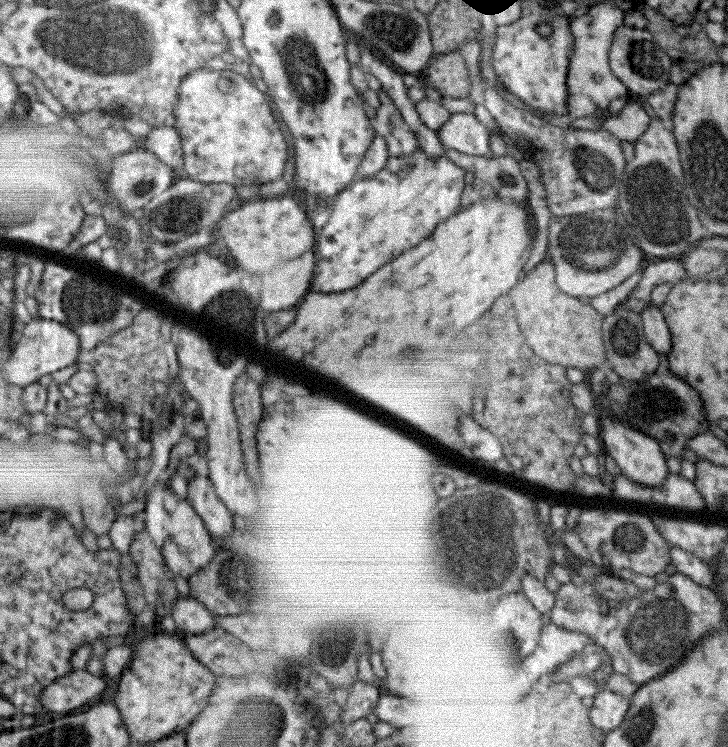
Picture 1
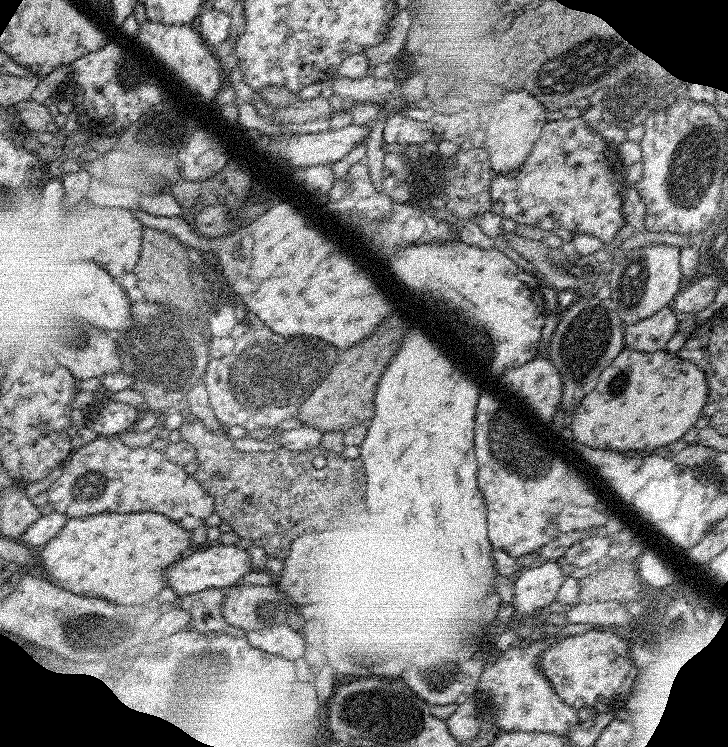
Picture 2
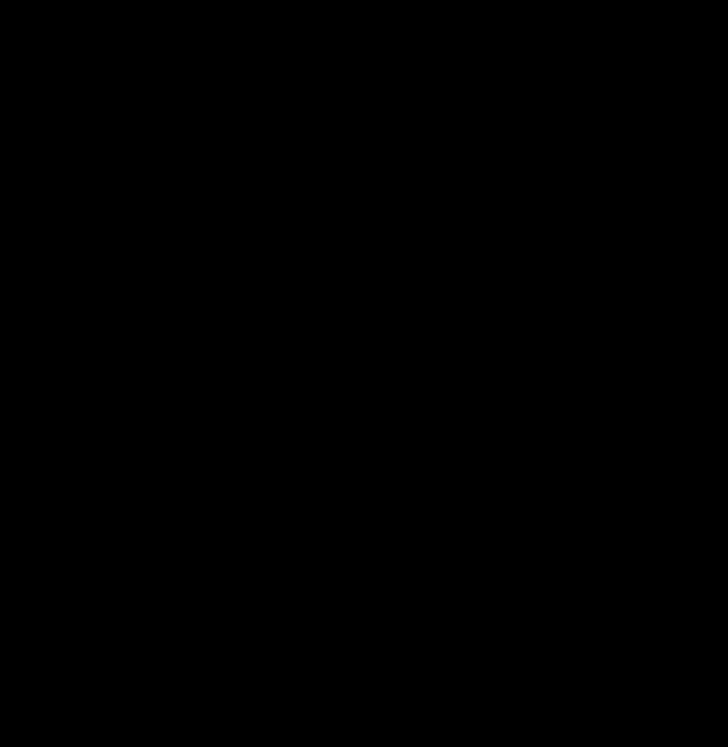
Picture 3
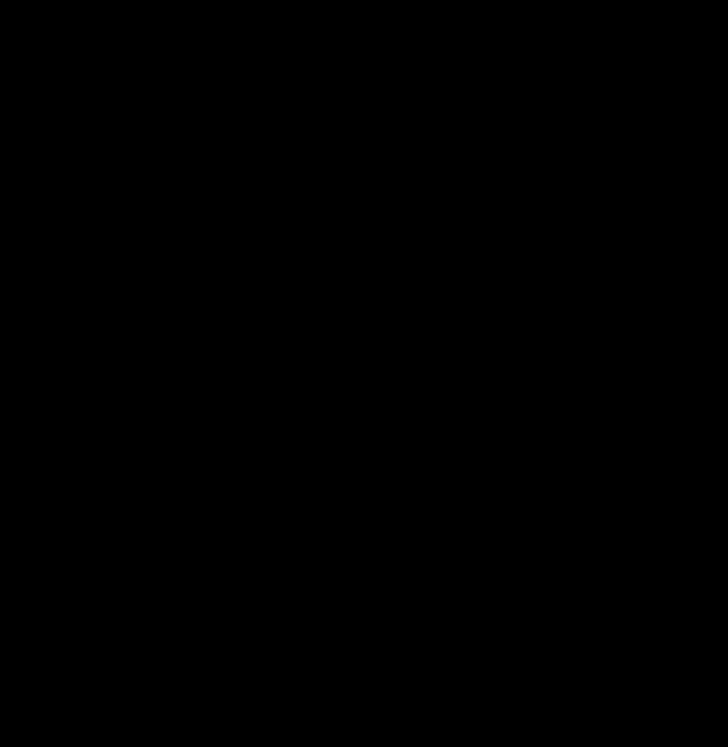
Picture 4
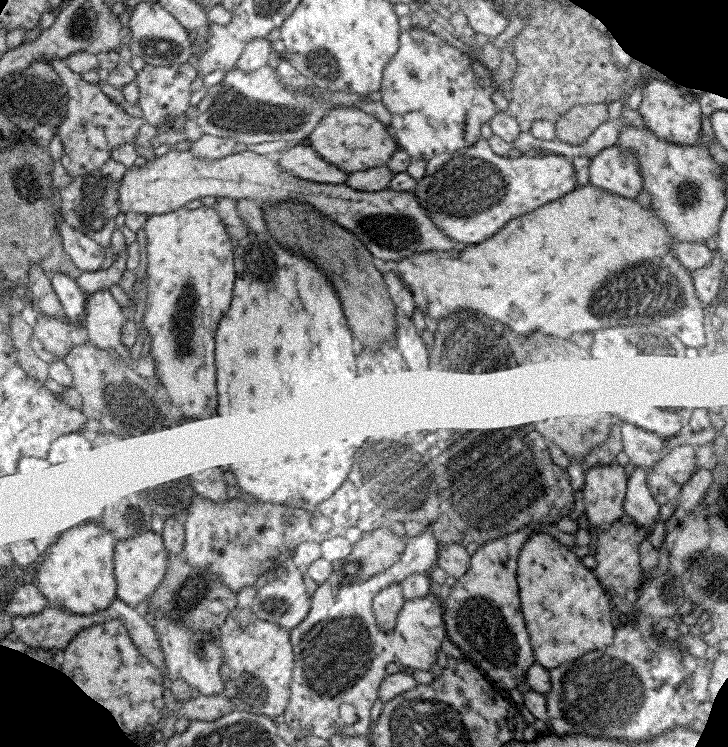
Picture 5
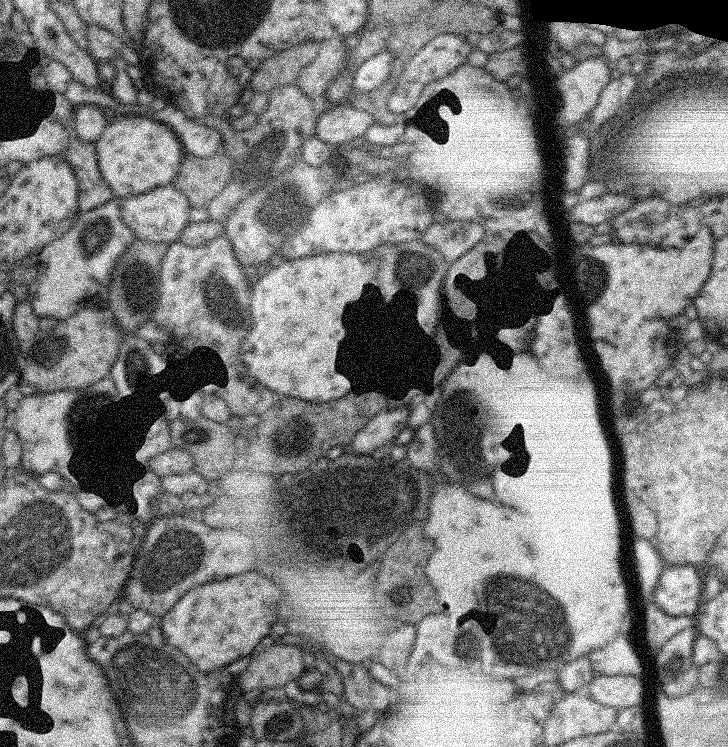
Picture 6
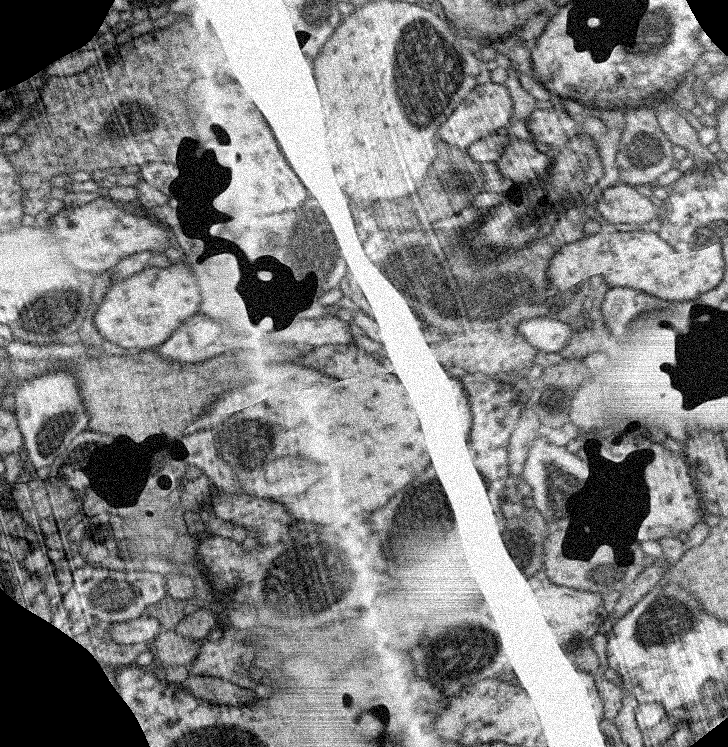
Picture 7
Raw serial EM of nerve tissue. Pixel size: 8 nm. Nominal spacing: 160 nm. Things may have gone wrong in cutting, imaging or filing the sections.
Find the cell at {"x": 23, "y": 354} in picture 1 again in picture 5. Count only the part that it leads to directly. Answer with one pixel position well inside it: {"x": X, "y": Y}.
{"x": 390, "y": 223}

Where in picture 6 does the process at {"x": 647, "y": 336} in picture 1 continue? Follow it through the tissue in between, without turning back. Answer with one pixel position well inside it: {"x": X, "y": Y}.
{"x": 397, "y": 646}

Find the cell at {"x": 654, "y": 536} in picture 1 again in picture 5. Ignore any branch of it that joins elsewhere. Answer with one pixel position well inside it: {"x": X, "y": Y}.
{"x": 482, "y": 617}

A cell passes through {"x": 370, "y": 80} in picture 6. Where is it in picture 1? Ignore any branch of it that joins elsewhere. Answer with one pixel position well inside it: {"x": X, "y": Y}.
{"x": 185, "y": 543}

